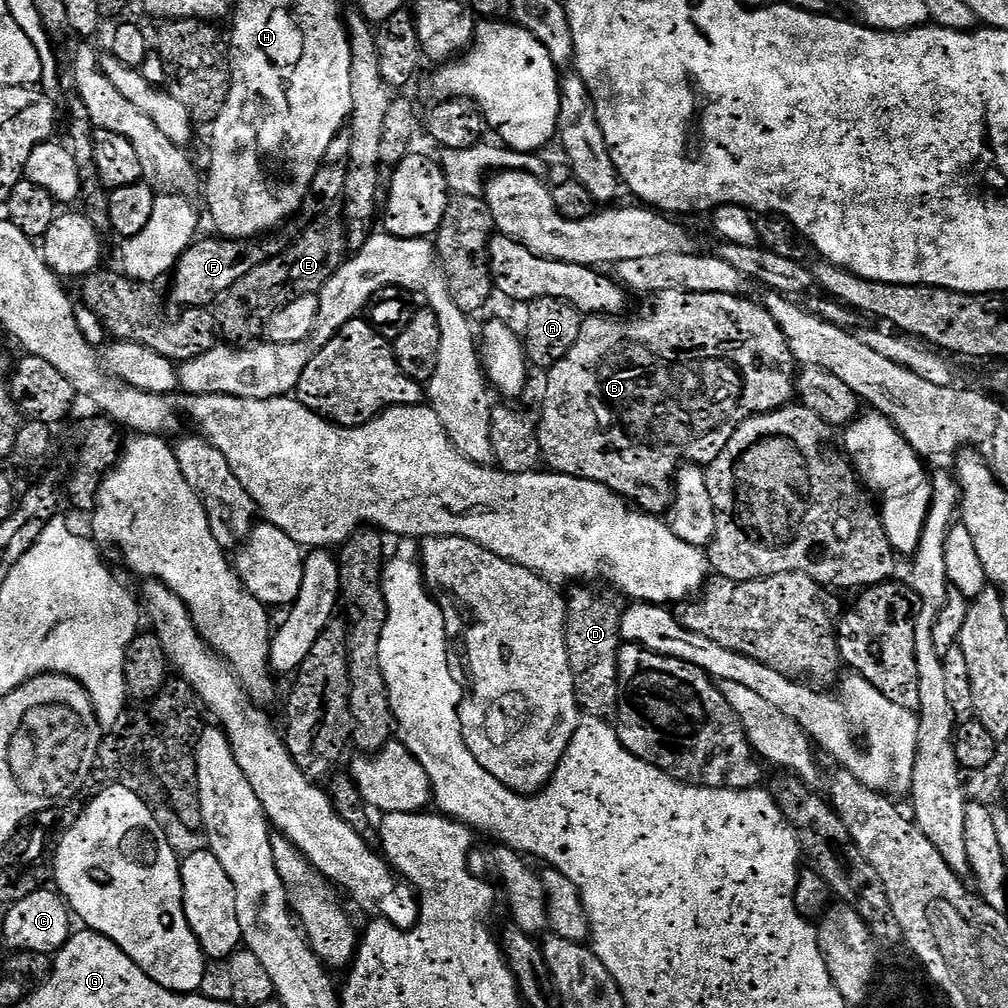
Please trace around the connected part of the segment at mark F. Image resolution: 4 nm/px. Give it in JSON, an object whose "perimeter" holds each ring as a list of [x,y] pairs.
{"perimeter":[[[200,238],[193,242],[180,256],[179,263],[171,273],[172,300],[174,303],[180,304],[181,309],[208,308],[215,305],[220,296],[226,294],[243,276],[250,274],[250,270],[254,270],[264,260],[277,256],[282,251],[282,244],[272,240],[276,238],[264,238],[259,242],[255,239],[215,239],[203,240]]]}

